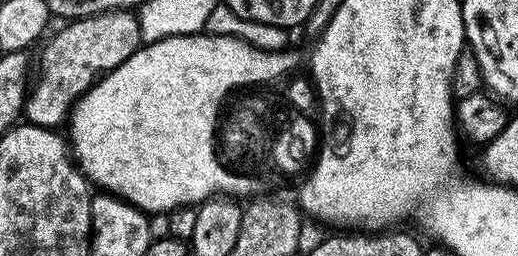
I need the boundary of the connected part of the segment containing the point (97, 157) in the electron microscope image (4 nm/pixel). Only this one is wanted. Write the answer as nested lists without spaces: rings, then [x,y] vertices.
[[[203,31],[141,44],[130,59],[103,74],[72,106],[66,125],[72,132],[70,152],[80,172],[97,190],[129,201],[145,215],[169,214],[180,205],[196,207],[213,195],[247,198],[254,186],[224,177],[224,169],[212,161],[212,116],[216,113],[216,101],[220,101],[220,93],[228,85],[272,77],[280,69],[297,65],[298,59],[292,51],[266,51],[242,39],[214,37]]]

